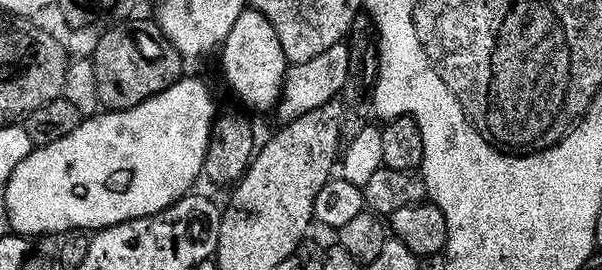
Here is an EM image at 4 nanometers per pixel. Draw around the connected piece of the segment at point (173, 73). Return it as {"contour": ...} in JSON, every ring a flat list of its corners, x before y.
{"contour":[[134,19,112,28,92,52,96,89,100,89,100,101,107,112,138,107,184,78,182,54,168,41,157,22,147,19]]}

